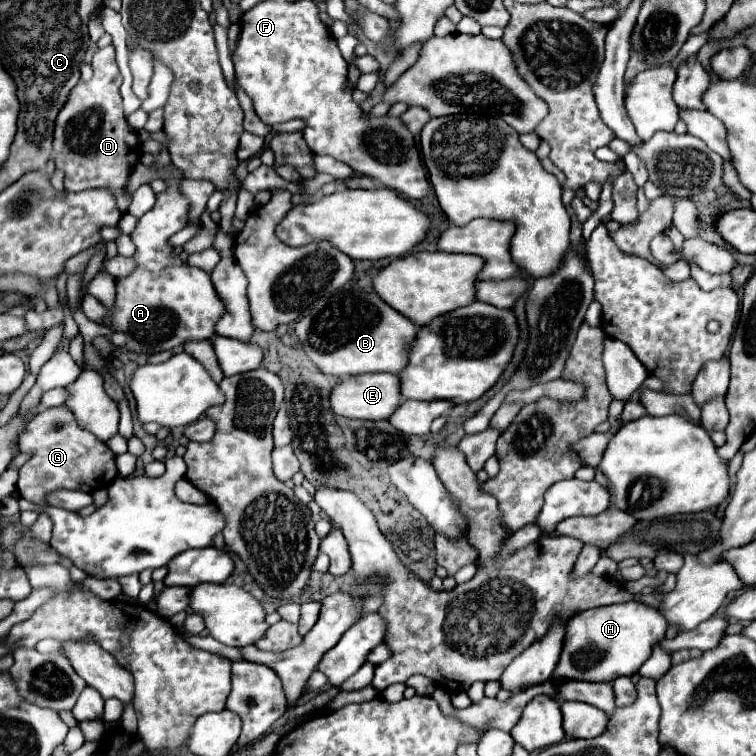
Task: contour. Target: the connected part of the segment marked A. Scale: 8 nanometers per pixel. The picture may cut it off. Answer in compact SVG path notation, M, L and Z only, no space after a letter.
M166 178L164 182L166 190L156 194L156 204L138 220L136 230L130 234L136 246L132 256L136 268L132 274L116 280L116 304L112 312L92 296L86 296L82 302L82 310L92 322L126 334L128 352L148 356L172 350L186 340L212 340L216 322L224 314L224 302L218 296L210 274L188 266L170 246L172 234L188 224L190 202L180 192L180 178Z

